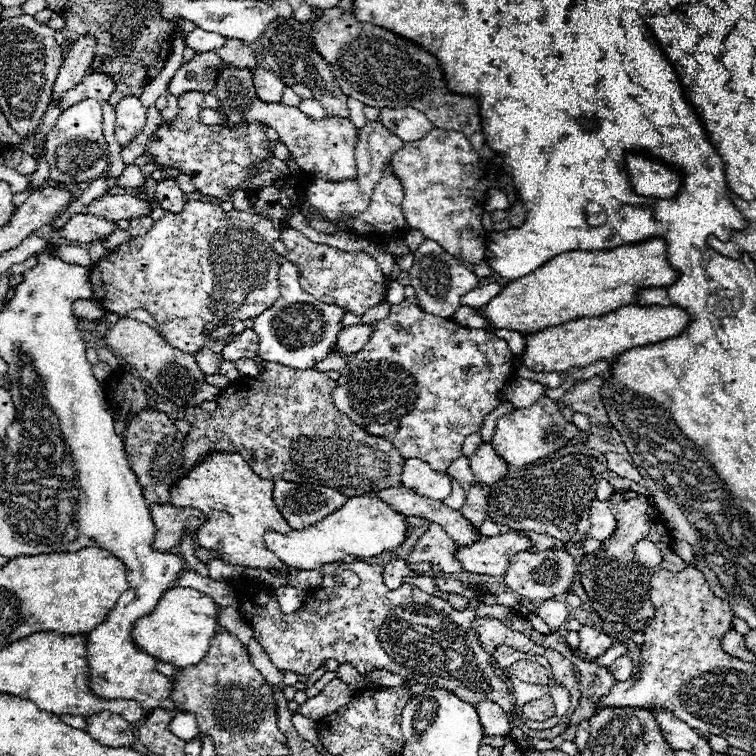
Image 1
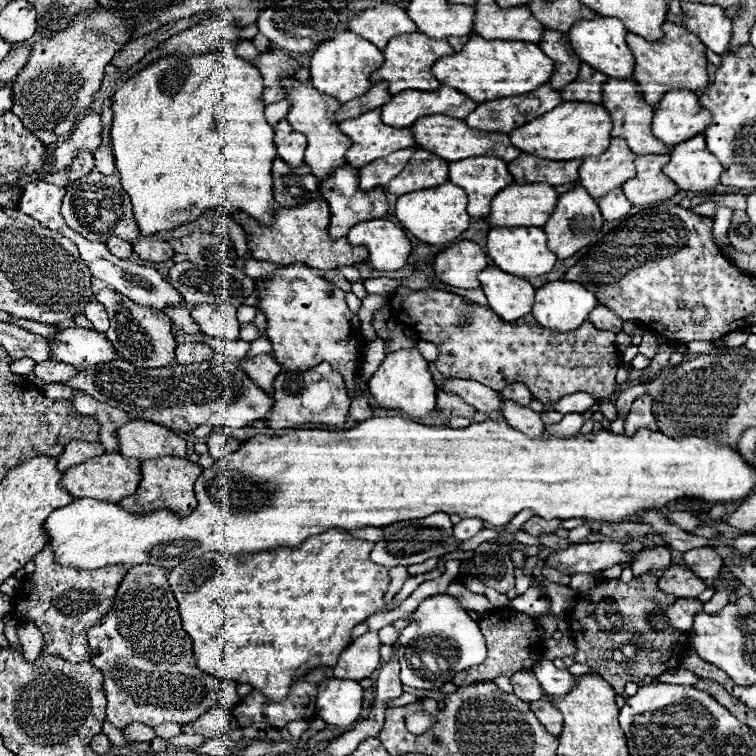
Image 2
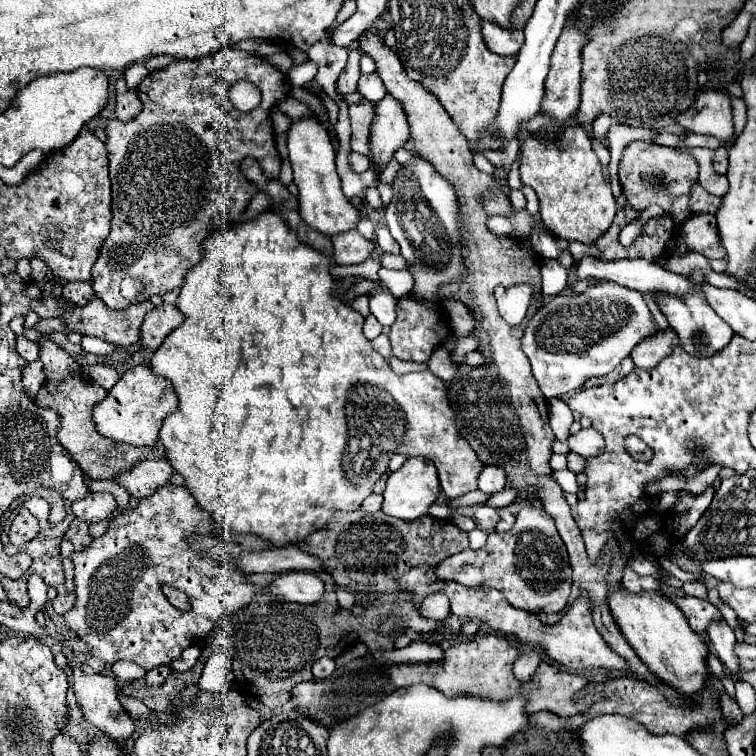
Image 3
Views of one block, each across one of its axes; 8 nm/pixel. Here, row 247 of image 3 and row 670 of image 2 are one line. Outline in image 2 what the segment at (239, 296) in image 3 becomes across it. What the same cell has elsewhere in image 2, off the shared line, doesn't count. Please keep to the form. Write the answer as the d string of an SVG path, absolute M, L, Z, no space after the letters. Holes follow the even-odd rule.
M328 530L320 536L310 536L294 548L276 548L248 556L208 552L178 564L170 572L170 588L180 606L184 630L194 642L198 668L218 678L250 684L274 702L284 700L296 676L318 666L336 664L340 652L350 644L352 628L384 608L382 598L390 576L388 568L370 560L372 548L372 542L358 540L350 532Z

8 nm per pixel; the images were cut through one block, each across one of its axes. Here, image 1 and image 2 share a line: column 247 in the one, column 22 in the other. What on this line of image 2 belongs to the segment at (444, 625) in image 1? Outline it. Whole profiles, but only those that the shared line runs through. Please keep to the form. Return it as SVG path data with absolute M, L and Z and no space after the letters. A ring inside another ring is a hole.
M46 544L42 552L34 558L36 570L22 580L22 584L14 592L14 618L18 622L32 622L44 634L44 652L62 656L68 662L88 662L90 646L88 646L88 628L106 616L112 610L114 594L126 576L124 566L106 566L98 570L80 570L68 568L54 560L52 546Z

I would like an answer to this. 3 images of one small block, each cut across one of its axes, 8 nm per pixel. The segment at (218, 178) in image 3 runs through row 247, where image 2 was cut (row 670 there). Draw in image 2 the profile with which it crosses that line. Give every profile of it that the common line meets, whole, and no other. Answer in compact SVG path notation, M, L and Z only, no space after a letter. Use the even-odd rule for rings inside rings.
M152 564L132 566L124 582L120 584L112 610L88 630L88 644L92 650L90 662L104 672L104 692L108 698L106 720L114 728L124 730L132 722L142 722L152 728L164 722L188 724L188 720L200 718L204 712L208 712L208 708L224 708L232 714L242 700L236 692L236 682L210 676L196 668L192 640L182 630L182 620L178 616L178 602L172 596L168 584L168 572L164 568Z

